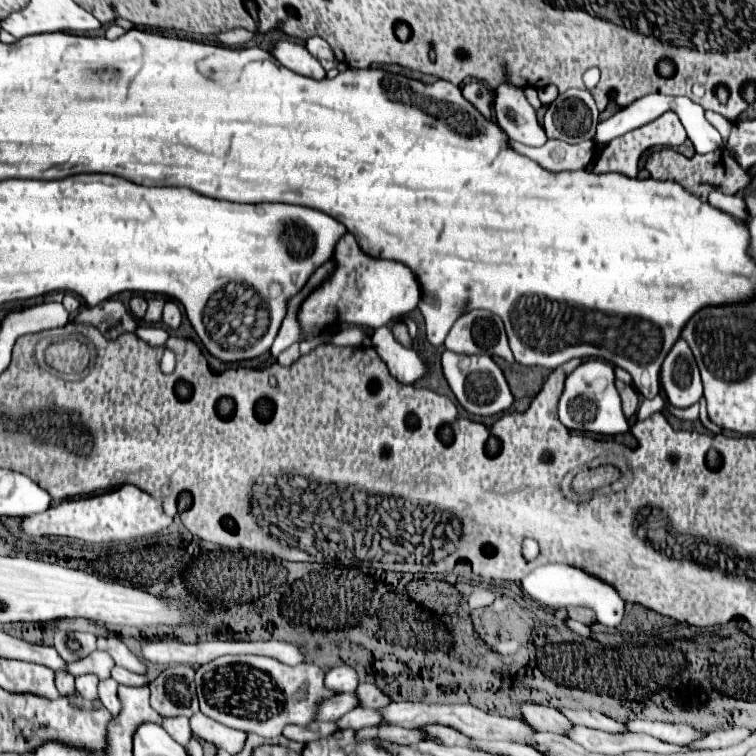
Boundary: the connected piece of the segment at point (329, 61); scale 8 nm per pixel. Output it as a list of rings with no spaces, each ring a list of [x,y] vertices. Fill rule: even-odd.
[[[310,37],[310,39],[306,41],[306,47],[308,47],[308,51],[320,61],[320,65],[322,65],[326,71],[330,71],[330,69],[336,67],[336,57],[334,57],[334,53],[332,53],[332,47],[330,47],[322,37]]]

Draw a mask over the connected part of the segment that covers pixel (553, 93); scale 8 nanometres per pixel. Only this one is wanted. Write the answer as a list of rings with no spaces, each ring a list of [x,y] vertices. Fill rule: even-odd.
[[[548,85],[542,89],[538,89],[538,97],[543,105],[549,105],[558,97],[558,89],[555,85]]]

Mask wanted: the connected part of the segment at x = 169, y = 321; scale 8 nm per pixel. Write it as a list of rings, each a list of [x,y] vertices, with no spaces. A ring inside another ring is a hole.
[[[166,301],[166,305],[164,305],[164,323],[170,329],[176,329],[180,325],[180,319],[182,319],[182,313],[180,313],[178,305],[174,301]]]

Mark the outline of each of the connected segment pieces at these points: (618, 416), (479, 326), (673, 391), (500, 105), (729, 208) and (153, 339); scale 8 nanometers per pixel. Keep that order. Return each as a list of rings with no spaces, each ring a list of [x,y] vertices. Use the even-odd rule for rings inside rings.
[[[588,359],[580,363],[568,377],[566,387],[558,403],[560,421],[570,431],[586,431],[600,435],[620,435],[630,426],[622,409],[622,402],[615,386],[613,366],[600,359]]]
[[[484,309],[462,315],[450,329],[444,347],[468,355],[498,355],[508,363],[514,363],[502,319]]]
[[[678,339],[662,363],[662,387],[674,407],[690,407],[702,397],[700,371],[684,339]]]
[[[512,83],[498,85],[494,97],[494,113],[498,125],[510,139],[532,147],[540,147],[546,143],[546,133],[538,125],[536,111],[528,103],[524,89]]]
[[[712,193],[708,201],[710,201],[710,205],[714,205],[714,207],[718,207],[718,209],[722,209],[722,211],[726,211],[726,213],[730,213],[730,215],[742,219],[742,221],[748,219],[746,203],[738,195],[730,197],[730,195],[724,195],[724,193]]]
[[[136,327],[134,333],[150,345],[164,345],[166,339],[170,337],[170,333],[162,327]]]

